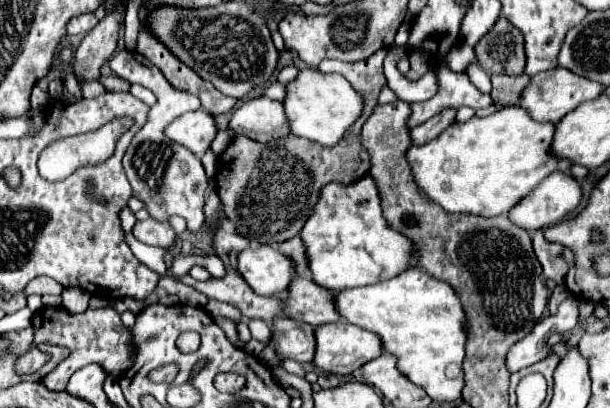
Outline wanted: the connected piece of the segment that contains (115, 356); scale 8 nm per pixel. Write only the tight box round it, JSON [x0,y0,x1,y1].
[17,308,135,390]

